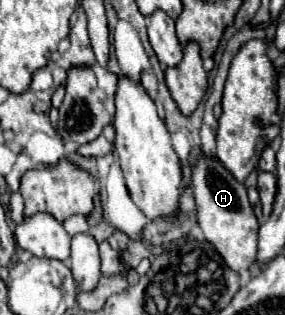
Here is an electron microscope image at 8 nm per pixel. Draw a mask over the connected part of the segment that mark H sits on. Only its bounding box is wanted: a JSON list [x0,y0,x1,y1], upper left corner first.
[191,154,259,272]

